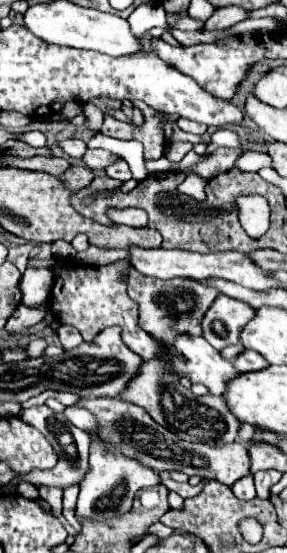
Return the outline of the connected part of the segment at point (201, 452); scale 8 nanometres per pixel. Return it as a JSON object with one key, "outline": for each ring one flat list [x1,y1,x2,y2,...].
{"outline":[[81,398,75,406,85,408,97,416,97,424,101,424,101,438,109,440,109,444,117,444,125,456,133,460,141,460,141,464,149,464,153,470,177,470,187,476,201,476,209,480,217,480,223,484,233,484,235,480,249,474,249,454,247,446,233,442,227,446,207,446,207,444,193,444,175,438,173,432,153,422,153,418,135,404,115,400,115,398,95,398,87,400]]}

